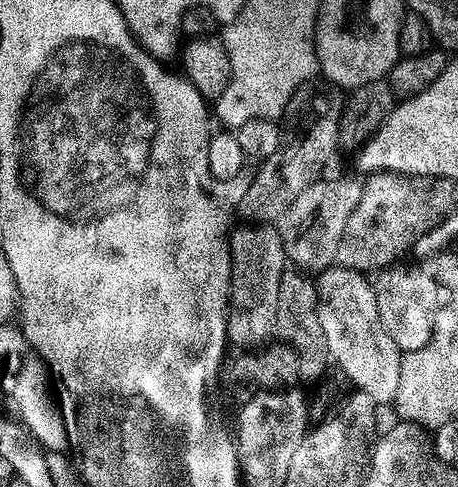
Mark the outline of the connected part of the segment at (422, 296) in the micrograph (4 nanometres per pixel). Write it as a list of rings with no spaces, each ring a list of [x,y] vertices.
[[[394,264],[383,269],[372,283],[380,320],[388,330],[388,335],[405,352],[419,350],[430,342],[430,334],[434,331],[434,311],[440,305],[440,287],[435,282],[433,273],[426,271],[425,274],[422,270],[409,270],[408,267],[400,265],[402,264]]]

